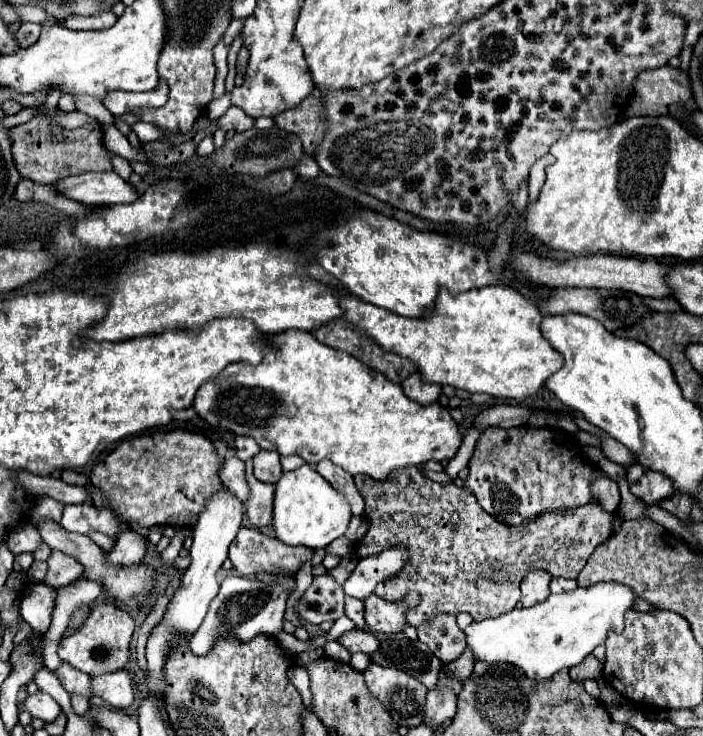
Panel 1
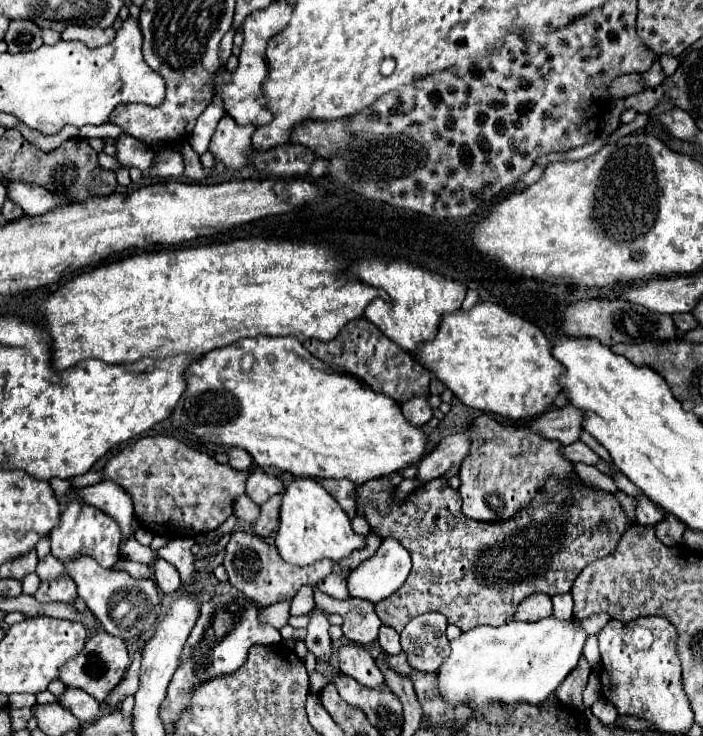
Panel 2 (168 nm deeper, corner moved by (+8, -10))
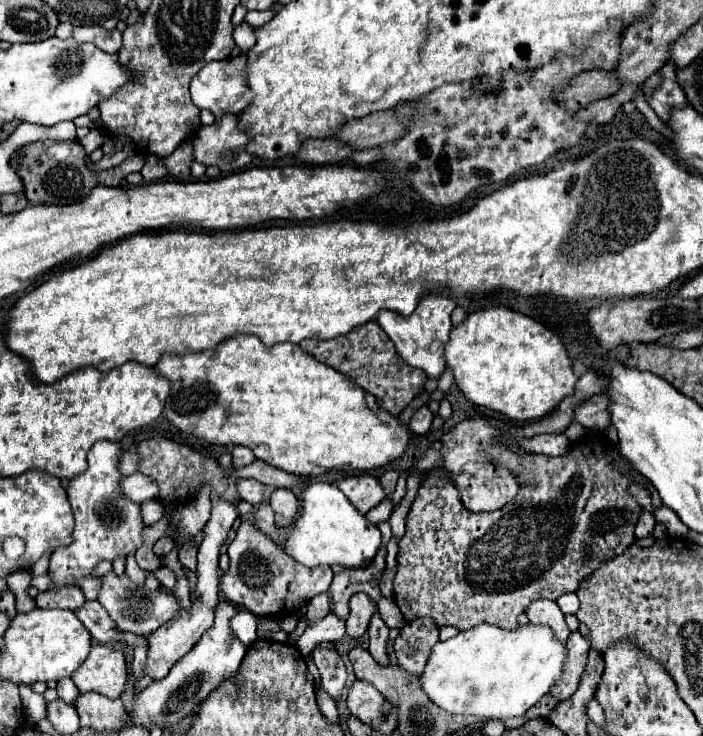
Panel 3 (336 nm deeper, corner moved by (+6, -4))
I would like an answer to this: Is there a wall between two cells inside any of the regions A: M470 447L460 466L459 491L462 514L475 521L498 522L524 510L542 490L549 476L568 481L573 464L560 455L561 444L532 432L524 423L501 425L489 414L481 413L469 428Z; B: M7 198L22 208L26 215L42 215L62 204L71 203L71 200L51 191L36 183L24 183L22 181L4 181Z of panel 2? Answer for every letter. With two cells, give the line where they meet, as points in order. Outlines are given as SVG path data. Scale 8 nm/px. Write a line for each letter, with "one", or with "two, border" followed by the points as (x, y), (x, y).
A: one
B: one

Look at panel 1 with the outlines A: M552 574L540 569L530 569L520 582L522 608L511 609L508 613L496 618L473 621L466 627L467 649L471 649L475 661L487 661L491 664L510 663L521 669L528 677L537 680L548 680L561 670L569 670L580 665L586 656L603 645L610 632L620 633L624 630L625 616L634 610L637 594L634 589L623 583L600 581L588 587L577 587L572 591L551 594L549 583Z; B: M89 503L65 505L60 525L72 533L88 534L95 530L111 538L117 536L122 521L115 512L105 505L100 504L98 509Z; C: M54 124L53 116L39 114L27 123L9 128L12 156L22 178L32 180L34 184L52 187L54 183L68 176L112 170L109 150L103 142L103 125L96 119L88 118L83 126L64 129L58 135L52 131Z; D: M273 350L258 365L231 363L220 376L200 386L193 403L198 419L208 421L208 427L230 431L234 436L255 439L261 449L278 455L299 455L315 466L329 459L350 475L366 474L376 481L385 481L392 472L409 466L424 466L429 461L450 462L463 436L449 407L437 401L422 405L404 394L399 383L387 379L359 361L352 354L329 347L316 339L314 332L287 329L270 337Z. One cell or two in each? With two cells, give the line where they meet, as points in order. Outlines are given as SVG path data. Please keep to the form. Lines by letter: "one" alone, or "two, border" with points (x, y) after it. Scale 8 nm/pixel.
A: two, border (550, 594), (532, 606), (522, 606)
B: one
C: one
D: one

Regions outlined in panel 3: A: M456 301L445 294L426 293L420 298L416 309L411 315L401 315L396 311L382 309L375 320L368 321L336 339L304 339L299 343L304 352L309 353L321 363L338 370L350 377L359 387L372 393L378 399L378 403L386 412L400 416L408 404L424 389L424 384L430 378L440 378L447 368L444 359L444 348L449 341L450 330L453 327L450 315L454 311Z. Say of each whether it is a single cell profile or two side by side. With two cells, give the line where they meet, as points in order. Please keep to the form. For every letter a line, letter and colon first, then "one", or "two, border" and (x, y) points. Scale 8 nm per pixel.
A: two, border (375, 319), (379, 327), (393, 343), (398, 355), (408, 364), (420, 368), (428, 378)

